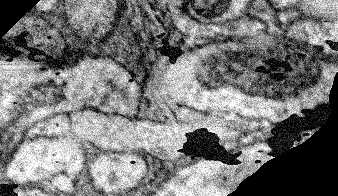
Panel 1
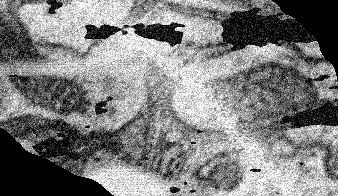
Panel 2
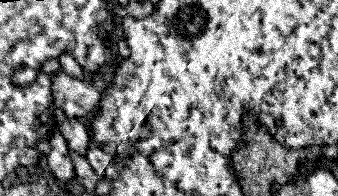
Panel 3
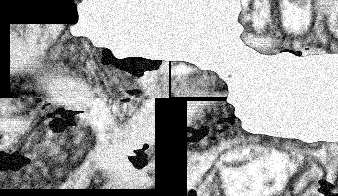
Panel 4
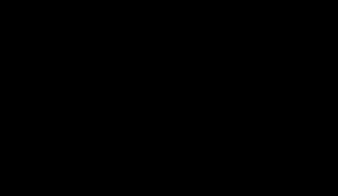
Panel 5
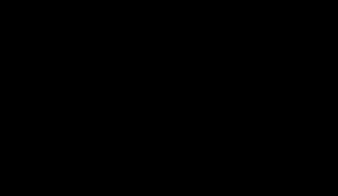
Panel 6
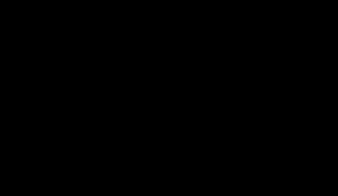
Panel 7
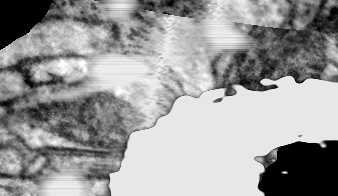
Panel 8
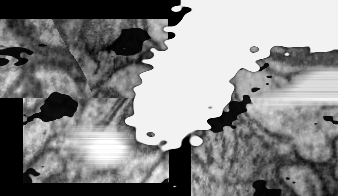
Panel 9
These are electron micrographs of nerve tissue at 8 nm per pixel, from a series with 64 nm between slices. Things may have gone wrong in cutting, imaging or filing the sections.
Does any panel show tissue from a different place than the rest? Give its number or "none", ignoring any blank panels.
3

